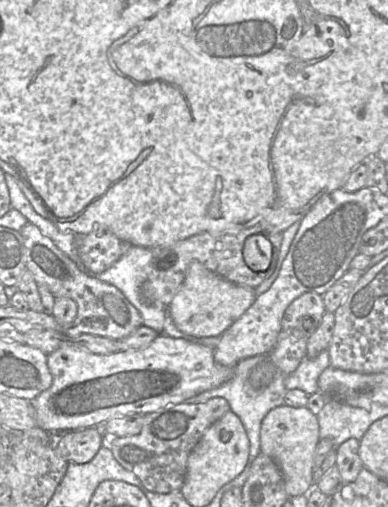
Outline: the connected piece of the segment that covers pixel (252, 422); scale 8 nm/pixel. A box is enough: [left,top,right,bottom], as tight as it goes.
[186,354,288,459]

